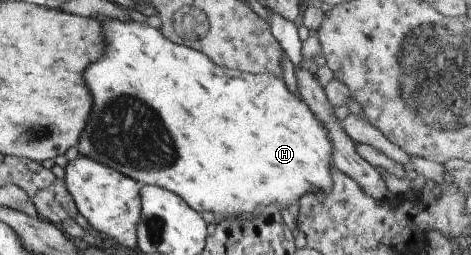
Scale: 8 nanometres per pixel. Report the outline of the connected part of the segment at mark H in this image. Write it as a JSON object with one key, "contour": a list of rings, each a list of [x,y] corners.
{"contour":[[[96,16],[103,34],[103,52],[97,62],[85,66],[83,70],[83,82],[87,86],[87,92],[91,94],[91,110],[87,116],[87,124],[83,126],[77,142],[77,152],[81,156],[87,156],[103,166],[109,166],[117,172],[132,178],[141,185],[155,185],[159,188],[167,188],[169,192],[177,194],[189,208],[195,212],[208,211],[221,216],[254,217],[265,204],[277,204],[279,209],[299,202],[301,196],[324,197],[331,190],[331,144],[327,140],[327,132],[323,124],[313,116],[309,106],[303,102],[301,96],[288,91],[283,79],[273,74],[251,74],[251,72],[239,72],[236,70],[224,69],[220,66],[213,66],[201,52],[191,49],[185,45],[178,45],[169,42],[161,35],[160,31],[147,24],[139,24],[131,20],[115,20],[115,18],[101,18]]]}

